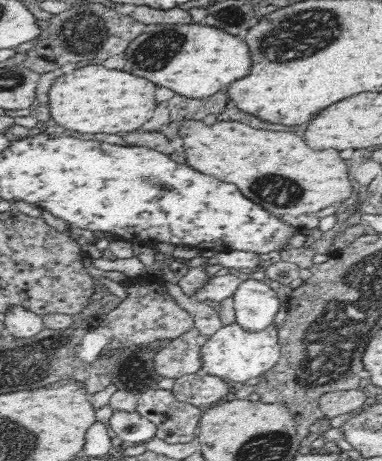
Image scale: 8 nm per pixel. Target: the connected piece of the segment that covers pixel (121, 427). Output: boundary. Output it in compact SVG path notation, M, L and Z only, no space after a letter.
M114 411L109 419L110 428L116 437L129 445L145 444L157 437L156 424L146 419L140 412L122 413Z

